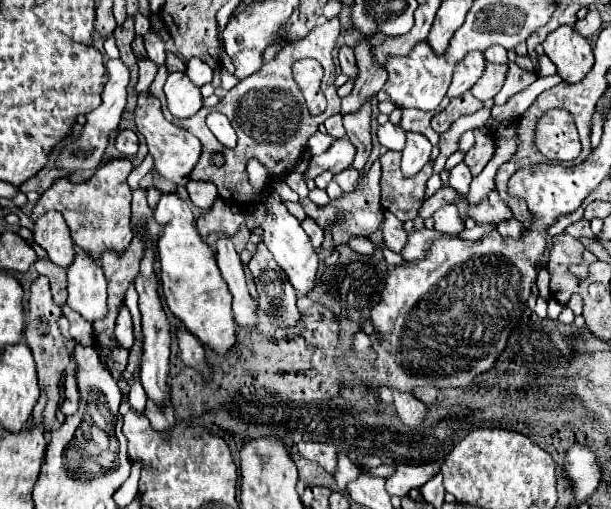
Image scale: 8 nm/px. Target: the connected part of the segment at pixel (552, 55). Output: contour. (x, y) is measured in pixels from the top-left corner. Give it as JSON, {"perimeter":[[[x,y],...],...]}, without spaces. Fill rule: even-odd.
{"perimeter":[[[559,26],[553,30],[543,42],[543,48],[565,84],[577,84],[593,66],[591,44],[575,34],[573,26]]]}

